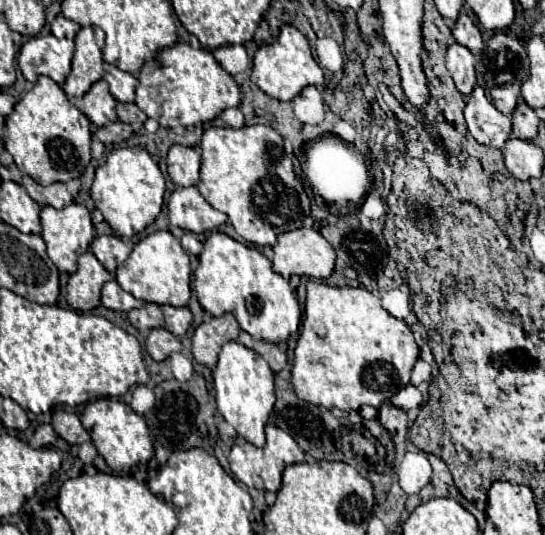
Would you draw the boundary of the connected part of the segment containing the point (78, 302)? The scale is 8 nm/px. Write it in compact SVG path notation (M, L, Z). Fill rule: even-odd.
M86 251L78 261L78 271L70 275L68 305L76 311L96 309L100 305L100 289L110 279L114 279L114 275L104 269L92 251Z

